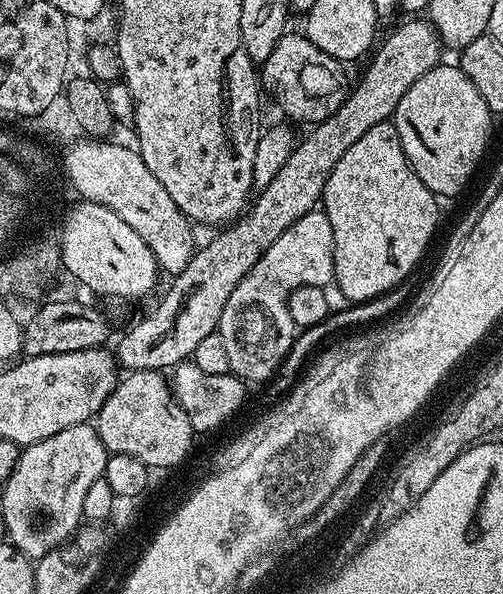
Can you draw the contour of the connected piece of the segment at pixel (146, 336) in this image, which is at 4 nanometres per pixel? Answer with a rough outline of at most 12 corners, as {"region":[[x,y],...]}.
{"region":[[423,18],[371,52],[341,107],[252,208],[199,248],[114,347],[164,373],[218,330],[230,293],[321,202],[342,153],[441,62]]}

